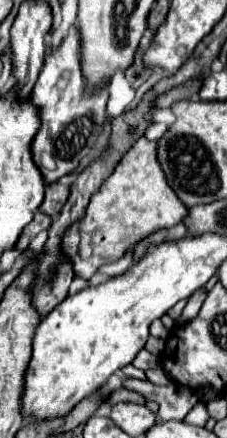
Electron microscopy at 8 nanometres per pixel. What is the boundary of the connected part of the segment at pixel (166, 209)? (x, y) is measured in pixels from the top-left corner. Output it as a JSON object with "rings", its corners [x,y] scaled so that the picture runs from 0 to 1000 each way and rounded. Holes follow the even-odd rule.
{"rings":[[[612,313],[551,349],[551,358],[515,372],[463,422],[445,422],[445,432],[401,450],[383,491],[357,500],[357,509],[330,509],[295,523],[278,564],[322,596],[330,628],[392,637],[445,605],[533,591],[551,573],[586,568],[692,523],[780,514],[833,491],[815,463],[727,413],[727,395],[692,368],[683,331],[692,322]],[[366,555],[383,573],[357,573]]]}

